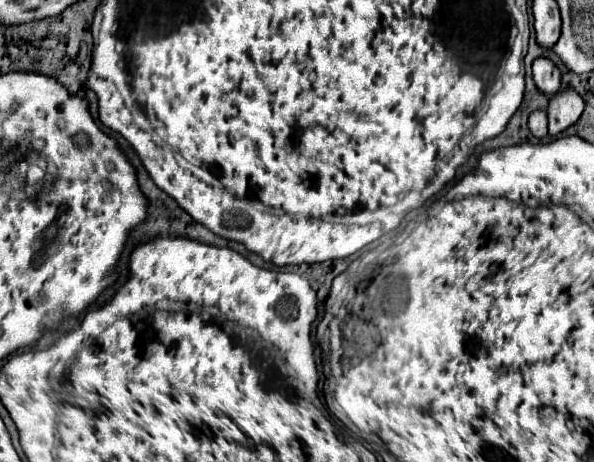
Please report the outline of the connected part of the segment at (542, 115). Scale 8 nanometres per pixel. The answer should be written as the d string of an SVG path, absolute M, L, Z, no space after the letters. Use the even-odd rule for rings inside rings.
M542 109L532 111L530 119L528 119L528 127L530 127L530 131L536 137L546 137L548 135L548 117L546 117L546 111L542 111Z

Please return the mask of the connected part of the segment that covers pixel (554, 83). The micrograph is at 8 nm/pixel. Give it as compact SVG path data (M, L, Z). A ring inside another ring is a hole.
M538 57L532 63L532 73L534 73L534 83L536 87L546 93L554 95L560 89L560 69L556 63L548 57Z

